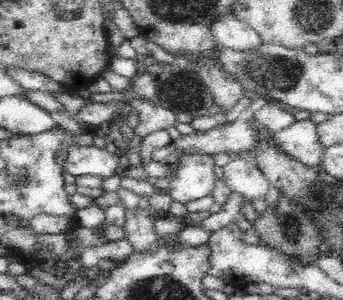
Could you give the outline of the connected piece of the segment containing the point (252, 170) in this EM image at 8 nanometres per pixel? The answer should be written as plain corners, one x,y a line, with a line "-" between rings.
239,156
225,163
223,180
232,192
243,194
250,202
265,197
271,186
258,165

